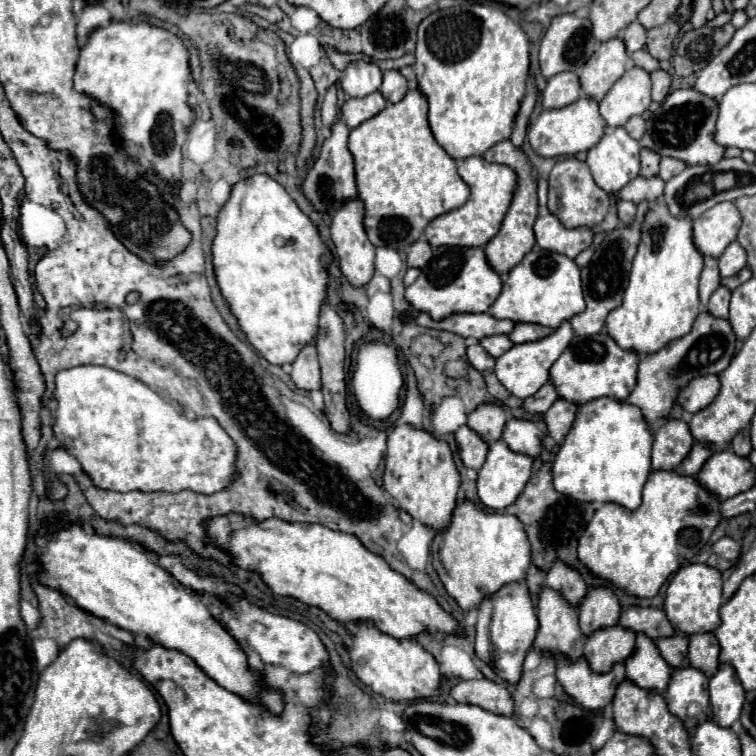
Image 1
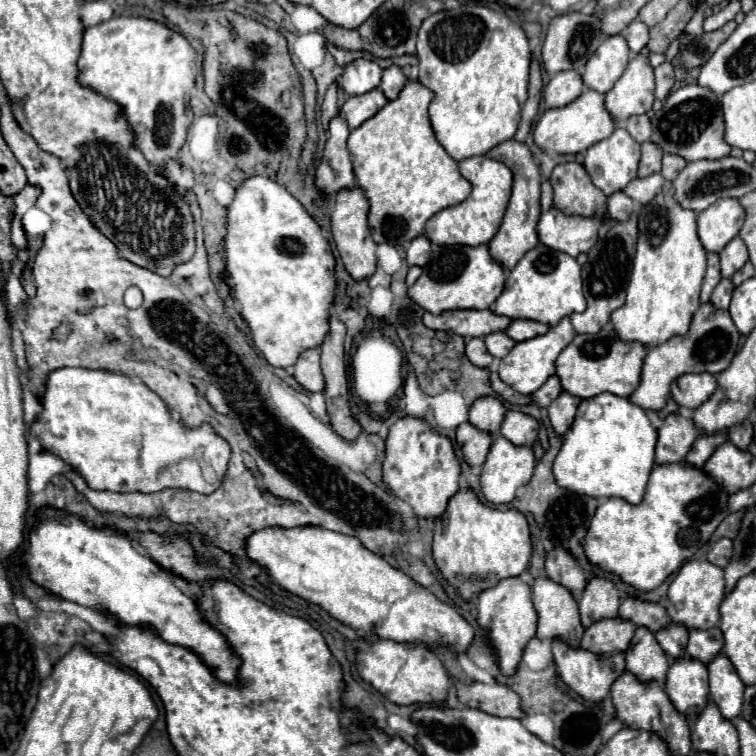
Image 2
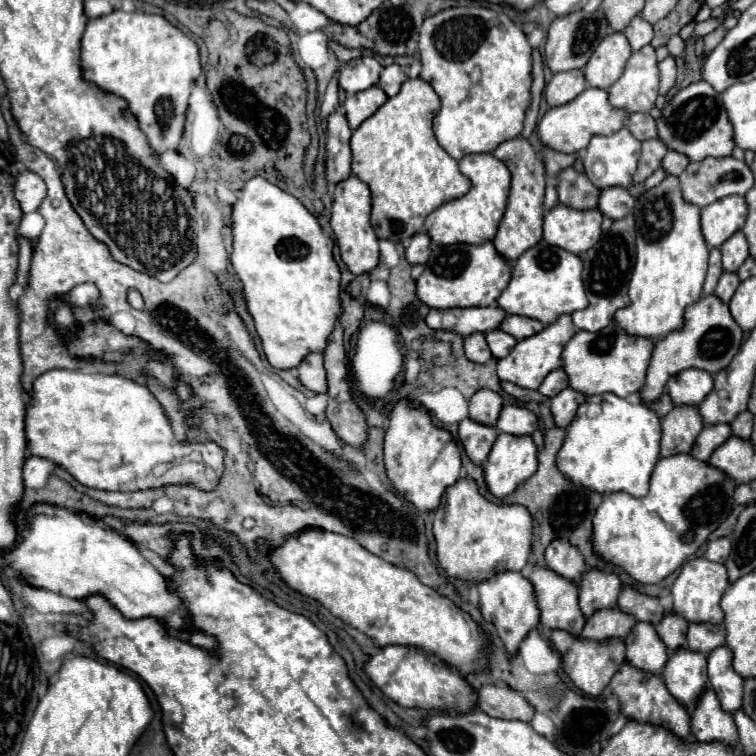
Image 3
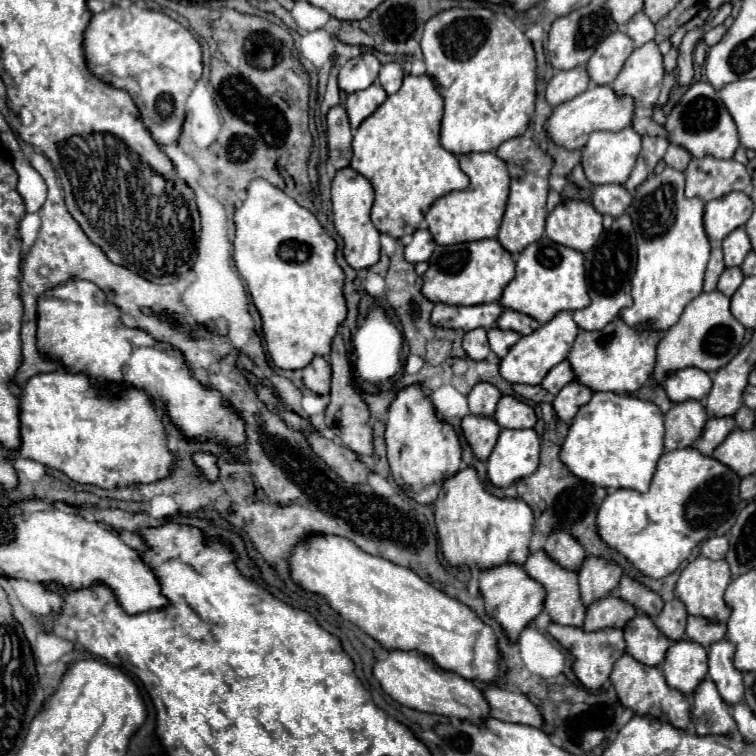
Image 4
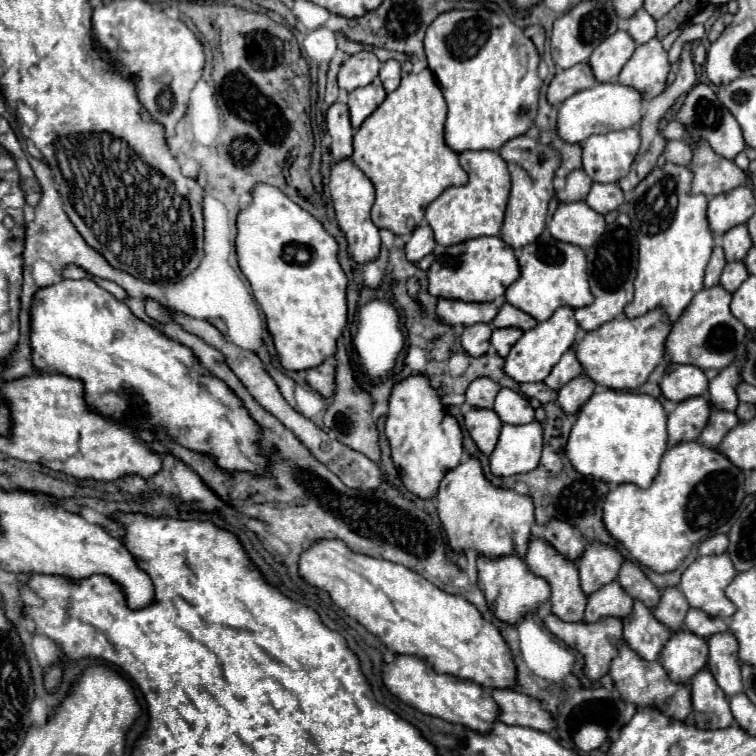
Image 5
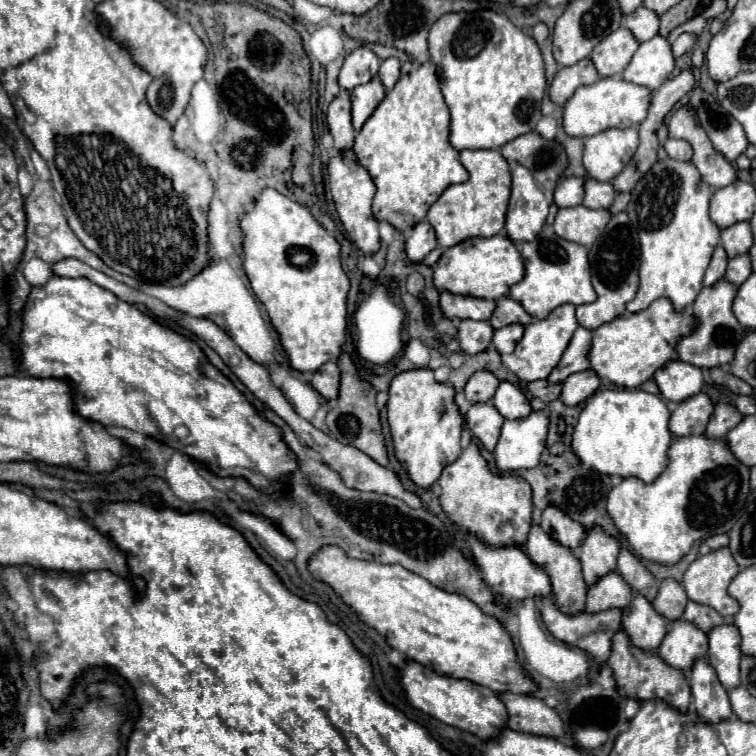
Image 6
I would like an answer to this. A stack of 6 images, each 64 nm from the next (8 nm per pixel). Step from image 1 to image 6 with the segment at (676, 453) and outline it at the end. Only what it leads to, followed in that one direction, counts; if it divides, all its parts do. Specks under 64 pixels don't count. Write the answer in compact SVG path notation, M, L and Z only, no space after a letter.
M698 392L688 400L680 402L670 418L670 432L674 436L704 434L706 424L714 412L714 402L708 394Z

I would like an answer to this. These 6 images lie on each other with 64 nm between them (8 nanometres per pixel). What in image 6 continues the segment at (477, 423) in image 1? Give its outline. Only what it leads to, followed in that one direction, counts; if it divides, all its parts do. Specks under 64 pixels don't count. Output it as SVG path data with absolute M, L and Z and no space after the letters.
M490 370L474 372L464 388L466 400L468 402L488 402L494 396L498 384L500 384L500 380Z

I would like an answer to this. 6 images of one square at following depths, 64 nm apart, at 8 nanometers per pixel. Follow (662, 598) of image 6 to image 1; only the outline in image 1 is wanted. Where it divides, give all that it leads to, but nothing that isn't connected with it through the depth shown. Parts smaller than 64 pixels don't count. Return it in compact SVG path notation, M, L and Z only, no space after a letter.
M672 634L666 638L658 638L656 646L660 650L660 654L664 656L664 660L672 666L678 668L680 664L686 664L686 652L688 652L688 636L686 634Z

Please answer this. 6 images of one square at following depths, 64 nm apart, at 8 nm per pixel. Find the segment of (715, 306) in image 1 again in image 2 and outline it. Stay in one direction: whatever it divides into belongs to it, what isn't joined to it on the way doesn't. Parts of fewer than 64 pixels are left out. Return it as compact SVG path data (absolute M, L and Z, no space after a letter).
M722 278L720 284L714 288L710 302L714 306L718 306L718 308L728 308L730 298L732 298L732 292L734 292L734 282L730 278Z

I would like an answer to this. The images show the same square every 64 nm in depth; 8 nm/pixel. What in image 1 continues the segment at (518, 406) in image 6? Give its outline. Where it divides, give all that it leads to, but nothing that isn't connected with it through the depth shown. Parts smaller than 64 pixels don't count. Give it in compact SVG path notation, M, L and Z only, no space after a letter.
M510 418L504 426L502 440L514 452L524 452L524 454L536 458L542 450L542 428L534 420Z

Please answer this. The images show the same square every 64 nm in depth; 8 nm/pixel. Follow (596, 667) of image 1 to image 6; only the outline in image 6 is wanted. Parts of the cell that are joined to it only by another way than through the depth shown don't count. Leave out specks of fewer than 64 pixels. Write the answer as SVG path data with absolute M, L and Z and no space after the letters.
M612 570L598 578L588 588L588 600L586 600L586 612L600 612L608 608L624 608L632 600L632 588L630 584L620 576L618 570Z

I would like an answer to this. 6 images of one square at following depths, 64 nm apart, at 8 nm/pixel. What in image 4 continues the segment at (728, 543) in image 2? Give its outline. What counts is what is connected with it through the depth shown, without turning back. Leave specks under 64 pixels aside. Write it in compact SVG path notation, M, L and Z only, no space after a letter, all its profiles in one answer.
M726 536L708 538L708 540L704 540L702 546L700 546L700 554L706 556L706 558L712 558L712 560L724 558L726 552L728 552L728 538L726 538Z

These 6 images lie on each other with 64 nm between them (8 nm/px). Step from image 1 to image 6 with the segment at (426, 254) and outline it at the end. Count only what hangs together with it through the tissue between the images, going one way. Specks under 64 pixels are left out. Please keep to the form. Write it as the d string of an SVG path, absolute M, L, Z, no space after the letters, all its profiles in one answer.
M422 220L412 228L410 238L406 240L406 254L412 262L422 262L422 258L436 248L436 232L434 228Z

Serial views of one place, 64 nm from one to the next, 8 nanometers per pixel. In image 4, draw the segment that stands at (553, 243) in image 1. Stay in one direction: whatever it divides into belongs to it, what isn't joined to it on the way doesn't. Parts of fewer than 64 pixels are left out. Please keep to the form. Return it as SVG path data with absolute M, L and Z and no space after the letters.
M562 200L546 218L548 238L580 252L590 250L602 232L602 214L584 200Z

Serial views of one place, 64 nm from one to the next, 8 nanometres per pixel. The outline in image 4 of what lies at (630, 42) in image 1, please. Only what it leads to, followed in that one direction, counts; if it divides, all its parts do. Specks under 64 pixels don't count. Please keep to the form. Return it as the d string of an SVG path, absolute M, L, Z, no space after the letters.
M638 12L636 16L632 16L632 20L626 24L624 32L634 40L634 46L642 46L650 40L654 40L654 22L644 14Z

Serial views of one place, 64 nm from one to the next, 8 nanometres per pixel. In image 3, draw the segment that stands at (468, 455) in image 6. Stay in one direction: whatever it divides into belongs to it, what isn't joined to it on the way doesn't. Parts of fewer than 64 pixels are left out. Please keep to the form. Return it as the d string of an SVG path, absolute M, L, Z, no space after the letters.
M464 476L446 488L444 510L438 506L434 512L434 538L440 566L450 576L480 582L498 572L522 570L526 566L532 544L532 516L520 504L498 506L486 500L476 480Z

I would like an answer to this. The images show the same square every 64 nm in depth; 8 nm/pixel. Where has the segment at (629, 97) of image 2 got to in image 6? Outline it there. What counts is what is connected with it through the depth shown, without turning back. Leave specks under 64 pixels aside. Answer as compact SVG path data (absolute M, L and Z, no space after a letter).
M658 34L640 44L640 48L632 56L622 76L628 82L656 90L666 82L674 66L676 66L676 60L672 54L672 46L664 36Z

